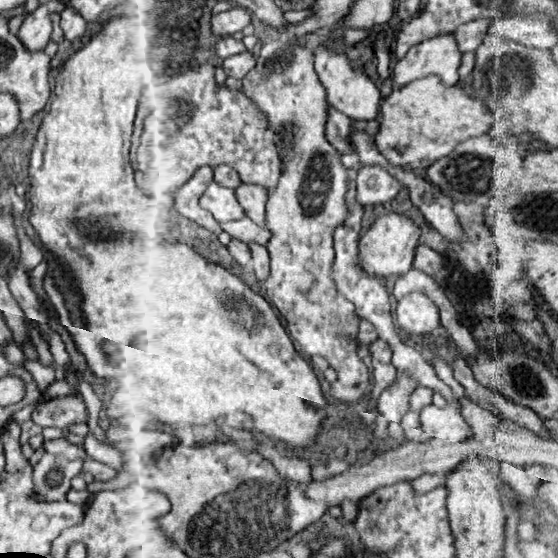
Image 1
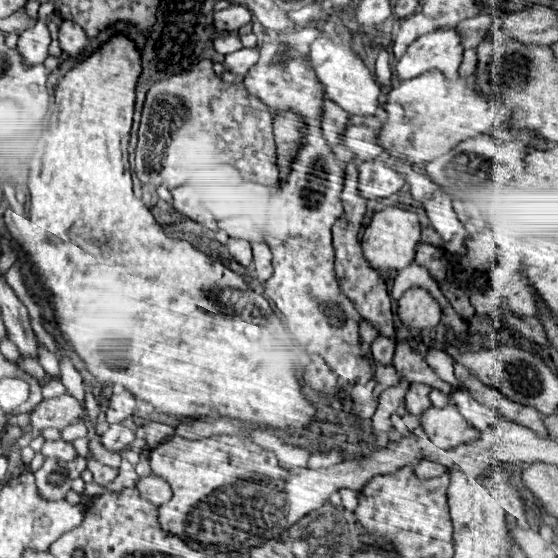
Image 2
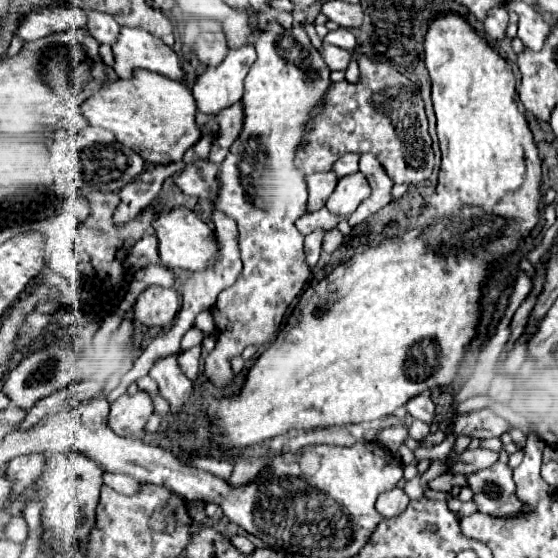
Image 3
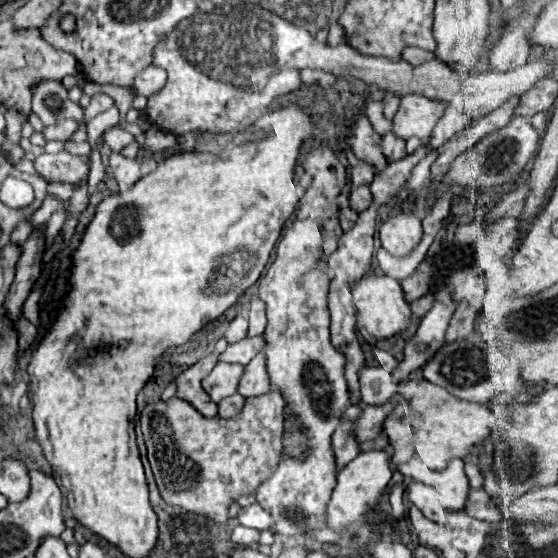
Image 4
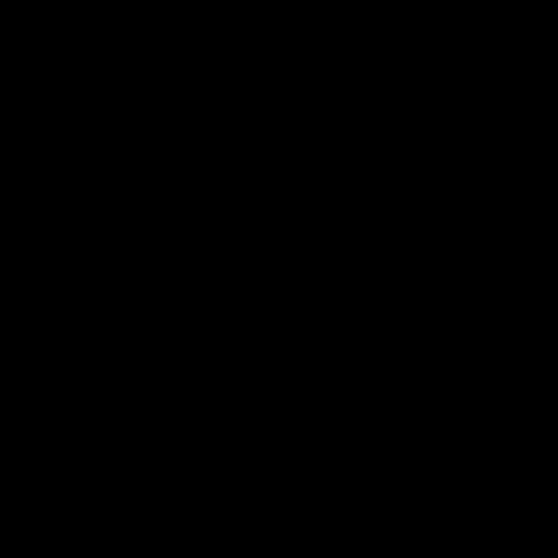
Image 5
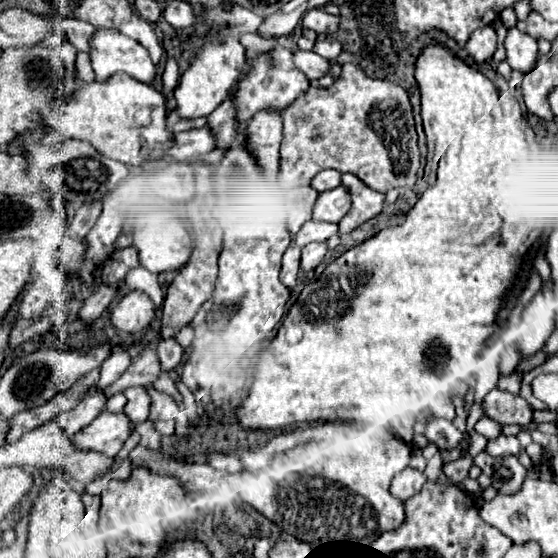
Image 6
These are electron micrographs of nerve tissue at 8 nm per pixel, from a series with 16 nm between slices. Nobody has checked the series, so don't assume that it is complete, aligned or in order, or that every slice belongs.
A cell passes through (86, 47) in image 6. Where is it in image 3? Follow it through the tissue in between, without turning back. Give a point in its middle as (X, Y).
(105, 29)

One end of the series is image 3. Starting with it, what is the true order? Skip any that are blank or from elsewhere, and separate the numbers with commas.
3, 1, 4, 2, 6

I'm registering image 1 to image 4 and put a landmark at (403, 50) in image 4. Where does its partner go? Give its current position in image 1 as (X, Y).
(414, 487)

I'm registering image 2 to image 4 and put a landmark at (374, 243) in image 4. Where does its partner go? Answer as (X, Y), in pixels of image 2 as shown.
(390, 303)

